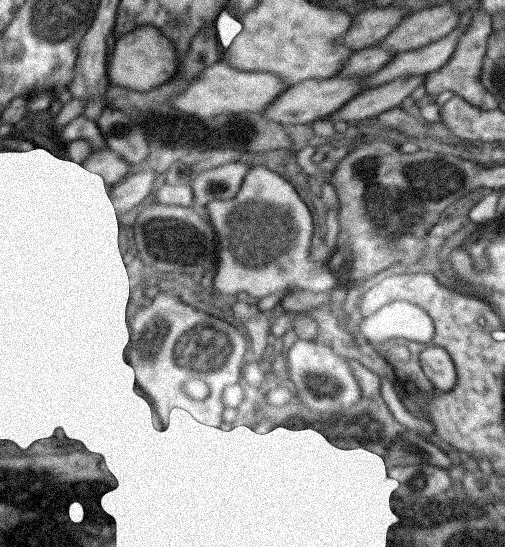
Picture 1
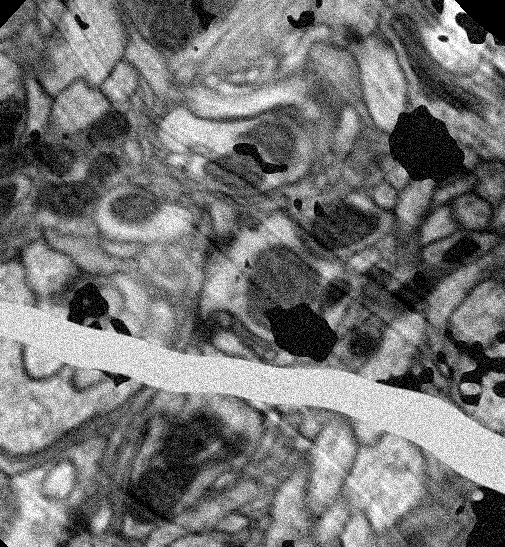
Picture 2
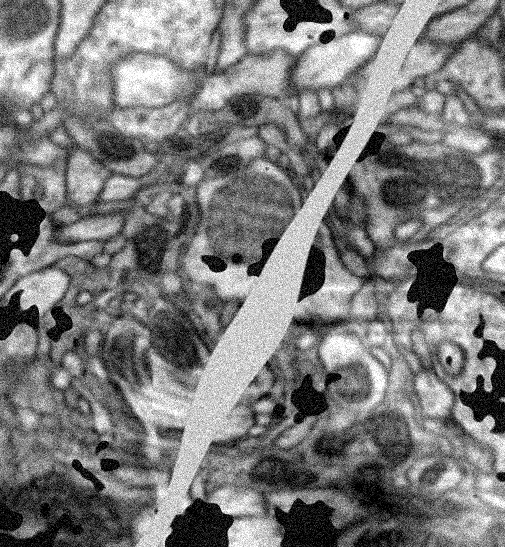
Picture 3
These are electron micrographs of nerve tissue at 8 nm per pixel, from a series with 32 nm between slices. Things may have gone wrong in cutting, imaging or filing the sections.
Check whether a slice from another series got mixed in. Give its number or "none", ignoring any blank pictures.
none

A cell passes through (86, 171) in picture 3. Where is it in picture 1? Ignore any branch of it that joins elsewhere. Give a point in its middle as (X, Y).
(79, 150)

